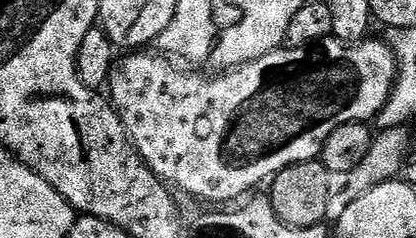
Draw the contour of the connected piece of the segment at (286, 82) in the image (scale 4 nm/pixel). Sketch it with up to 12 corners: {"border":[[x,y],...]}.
{"border":[[384,40],[216,75],[116,62],[107,97],[160,181],[233,201],[372,122]]}

